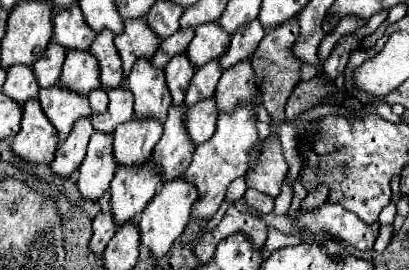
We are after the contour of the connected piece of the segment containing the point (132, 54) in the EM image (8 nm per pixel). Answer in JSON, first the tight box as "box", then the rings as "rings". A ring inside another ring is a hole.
{"box":[114,17,160,75],"rings":[[[140,17],[140,19],[124,21],[124,31],[116,35],[114,43],[124,63],[122,65],[124,75],[128,75],[136,59],[140,57],[148,59],[150,55],[156,53],[156,47],[160,45],[160,37],[156,37],[156,33],[148,27],[146,17]]]}

